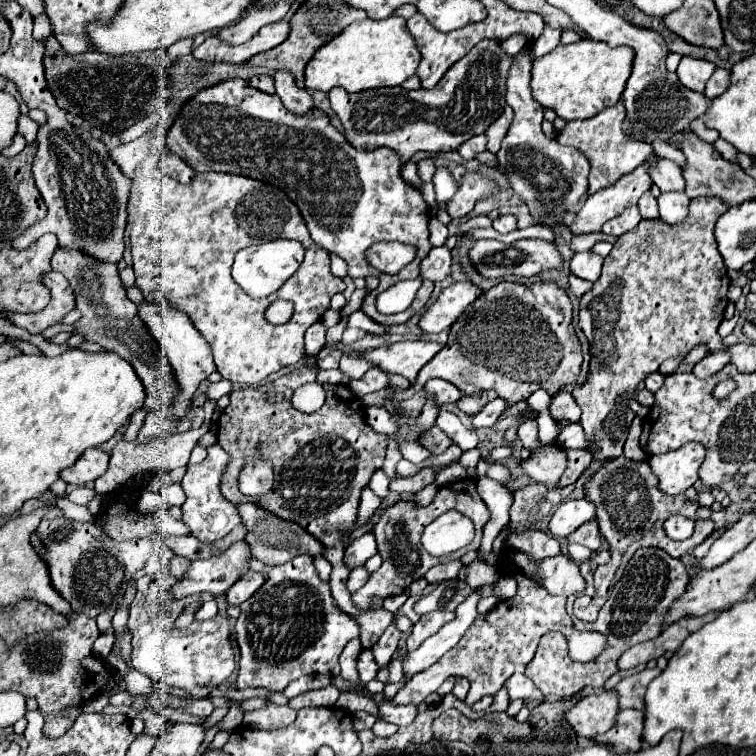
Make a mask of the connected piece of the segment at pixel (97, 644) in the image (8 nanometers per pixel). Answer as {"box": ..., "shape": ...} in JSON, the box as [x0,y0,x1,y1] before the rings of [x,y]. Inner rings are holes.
{"box":[93,635,113,659],"shape":[[[102,635],[99,636],[93,644],[93,652],[95,655],[100,657],[100,659],[104,659],[106,655],[108,655],[112,649],[113,639],[110,637],[102,638]]]}

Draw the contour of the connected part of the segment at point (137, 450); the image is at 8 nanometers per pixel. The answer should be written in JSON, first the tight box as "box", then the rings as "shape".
{"box":[94,431,202,495],"shape":[[[186,431],[186,433],[168,433],[168,435],[160,435],[160,437],[150,437],[144,443],[124,441],[124,439],[118,441],[116,447],[112,449],[110,465],[108,465],[106,473],[94,481],[94,491],[100,493],[100,495],[108,495],[108,493],[116,491],[118,487],[122,487],[134,473],[138,473],[142,469],[172,471],[176,467],[186,465],[188,459],[190,459],[190,451],[194,449],[200,435],[202,435],[202,431]]]}

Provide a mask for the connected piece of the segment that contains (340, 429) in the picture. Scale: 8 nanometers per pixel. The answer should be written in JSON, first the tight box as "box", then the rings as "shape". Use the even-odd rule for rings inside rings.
{"box":[216,365,392,649],"shape":[[[304,365],[304,367],[294,369],[292,373],[276,379],[268,387],[262,387],[262,389],[260,387],[242,387],[242,389],[230,393],[230,405],[220,413],[218,427],[216,427],[218,443],[232,455],[232,463],[228,463],[228,471],[224,473],[224,479],[222,479],[222,495],[234,505],[256,503],[256,505],[274,513],[280,519],[298,523],[300,527],[304,527],[308,533],[316,535],[316,539],[320,539],[324,543],[324,547],[326,547],[324,557],[332,565],[330,589],[332,589],[332,595],[336,599],[336,605],[340,609],[348,611],[348,615],[354,617],[360,623],[360,627],[362,627],[362,631],[360,631],[362,647],[370,649],[378,641],[378,637],[384,633],[384,629],[390,625],[392,613],[386,611],[386,609],[366,613],[366,611],[360,611],[352,603],[352,597],[350,597],[348,589],[344,587],[350,571],[344,567],[342,555],[344,555],[344,539],[352,533],[352,529],[358,521],[360,491],[370,481],[372,473],[382,467],[382,461],[384,461],[384,455],[386,455],[386,437],[376,433],[366,423],[364,413],[360,413],[360,397],[356,399],[356,395],[352,395],[352,391],[346,385],[324,385],[326,403],[324,403],[322,409],[318,409],[314,413],[302,413],[302,411],[294,409],[292,407],[292,393],[300,385],[314,383],[314,381],[316,381],[316,367],[314,365]],[[250,459],[268,459],[274,467],[276,481],[274,481],[272,491],[266,497],[250,499],[250,497],[242,495],[240,489],[238,489],[238,473],[242,471],[246,461],[250,461]]]}

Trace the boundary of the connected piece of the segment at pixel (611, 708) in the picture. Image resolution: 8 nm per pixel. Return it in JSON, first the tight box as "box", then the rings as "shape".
{"box":[568,691,620,737],"shape":[[[600,691],[582,697],[572,711],[568,711],[568,723],[582,737],[596,737],[606,733],[616,725],[616,717],[620,713],[618,693],[616,691]]]}

